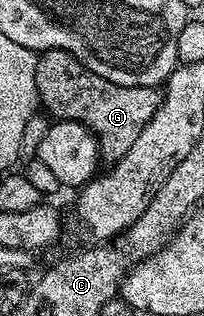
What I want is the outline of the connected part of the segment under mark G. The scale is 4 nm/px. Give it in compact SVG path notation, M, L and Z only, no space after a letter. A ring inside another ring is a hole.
M46 50L36 57L36 89L38 90L38 104L56 120L78 122L89 128L96 143L100 145L100 154L105 161L115 162L130 150L130 145L142 134L143 127L153 118L158 110L162 96L156 88L146 86L118 86L90 70L78 58L74 58L66 50Z

